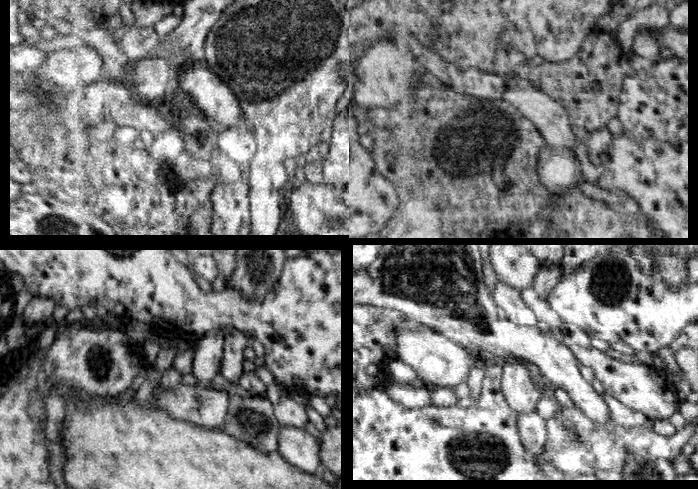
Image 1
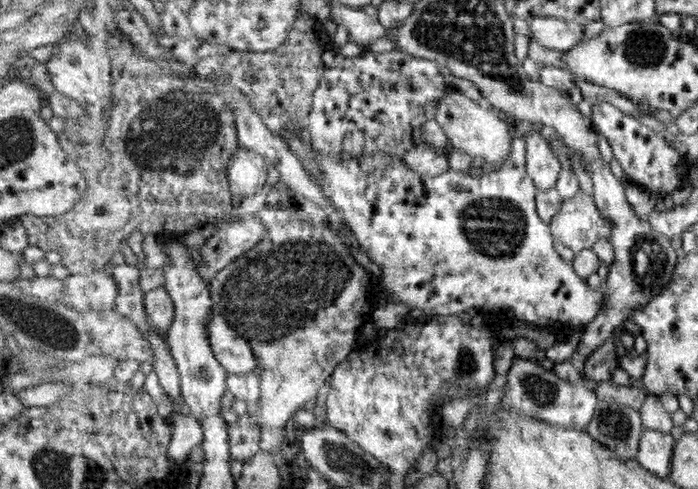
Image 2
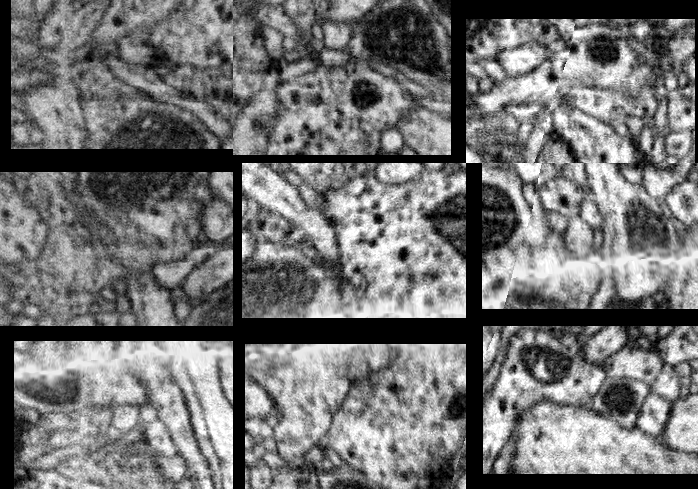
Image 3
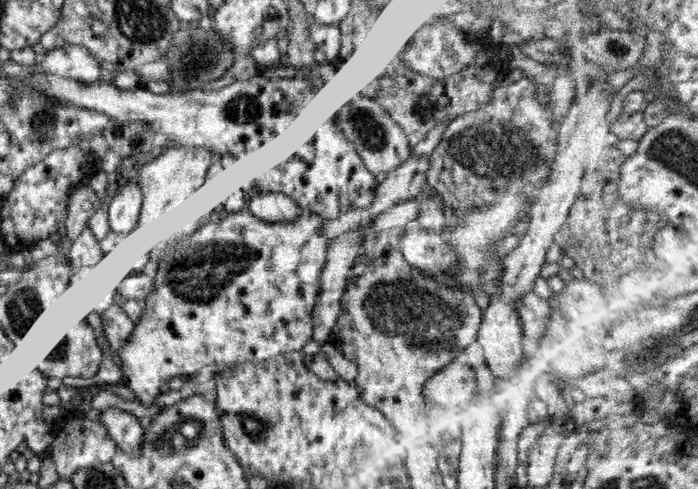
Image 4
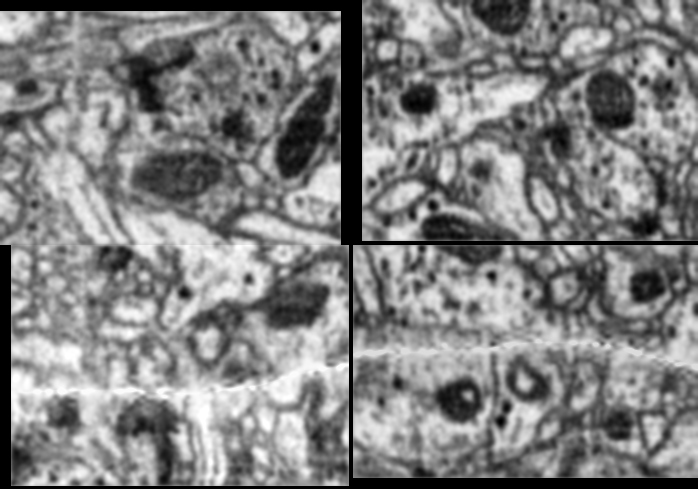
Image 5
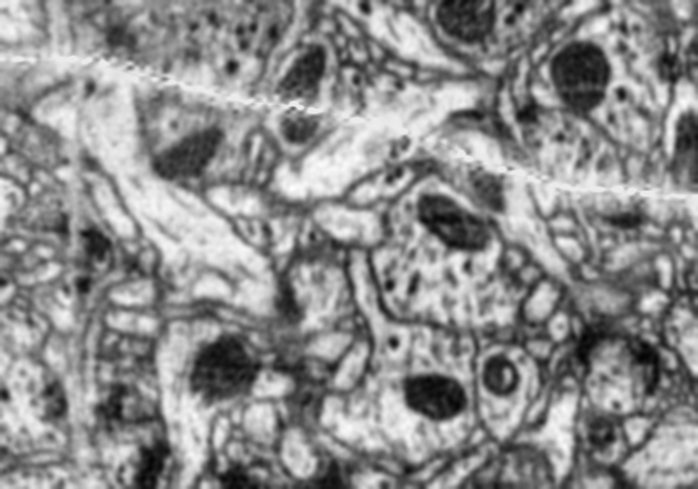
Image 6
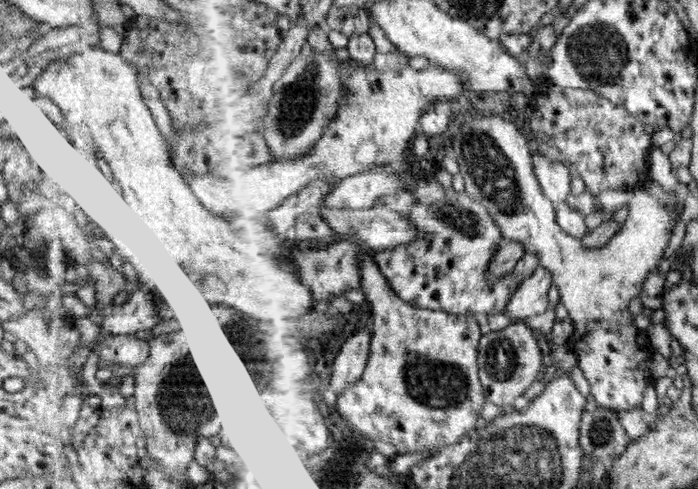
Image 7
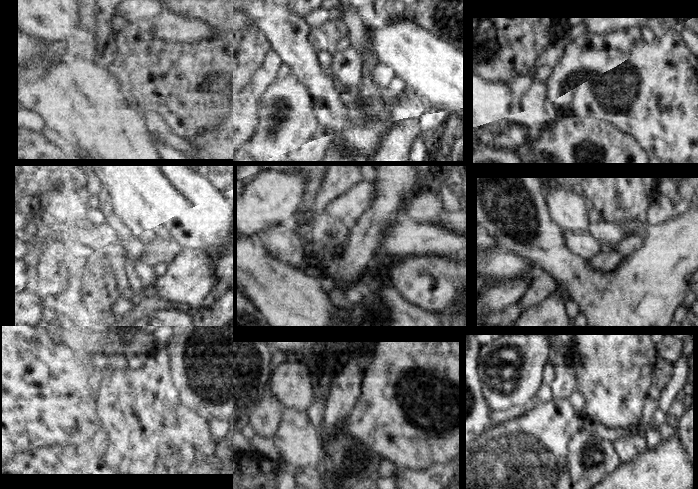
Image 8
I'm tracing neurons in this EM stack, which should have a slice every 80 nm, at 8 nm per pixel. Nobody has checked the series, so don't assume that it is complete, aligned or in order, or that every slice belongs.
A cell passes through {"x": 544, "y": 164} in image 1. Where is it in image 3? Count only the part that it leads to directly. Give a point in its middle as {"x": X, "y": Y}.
{"x": 219, "y": 224}

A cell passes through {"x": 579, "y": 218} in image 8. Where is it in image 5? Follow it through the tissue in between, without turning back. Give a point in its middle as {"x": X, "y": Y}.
{"x": 544, "y": 194}

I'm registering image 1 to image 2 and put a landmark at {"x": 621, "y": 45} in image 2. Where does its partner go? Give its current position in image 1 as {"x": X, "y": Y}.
{"x": 587, "y": 281}

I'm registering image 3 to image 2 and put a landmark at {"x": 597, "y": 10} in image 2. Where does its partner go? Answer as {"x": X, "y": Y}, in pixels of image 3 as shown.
{"x": 548, "y": 35}

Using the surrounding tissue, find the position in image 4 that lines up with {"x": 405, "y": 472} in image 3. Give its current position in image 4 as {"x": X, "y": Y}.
{"x": 314, "y": 476}

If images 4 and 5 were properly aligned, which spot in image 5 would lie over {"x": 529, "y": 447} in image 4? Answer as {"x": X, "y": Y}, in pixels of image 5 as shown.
{"x": 179, "y": 450}

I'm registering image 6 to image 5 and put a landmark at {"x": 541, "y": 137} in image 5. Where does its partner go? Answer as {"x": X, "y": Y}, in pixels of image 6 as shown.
{"x": 515, "y": 121}

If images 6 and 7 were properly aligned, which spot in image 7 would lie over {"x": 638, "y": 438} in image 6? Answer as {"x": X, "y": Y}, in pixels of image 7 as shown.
{"x": 642, "y": 431}

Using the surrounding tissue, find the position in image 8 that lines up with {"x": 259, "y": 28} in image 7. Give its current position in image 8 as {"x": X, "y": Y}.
{"x": 234, "y": 43}

